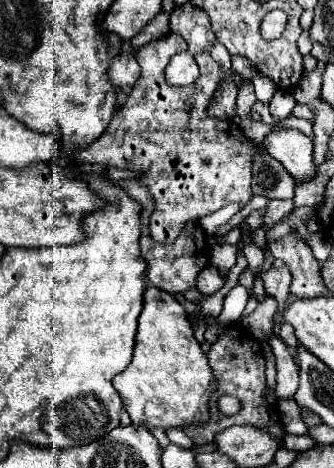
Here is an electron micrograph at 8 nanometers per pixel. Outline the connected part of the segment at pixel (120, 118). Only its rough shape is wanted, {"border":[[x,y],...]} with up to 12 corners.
{"border":[[178,34],[136,54],[142,76],[98,140],[72,154],[140,174],[150,236],[252,200],[262,144],[208,116],[224,72],[166,84]]}

